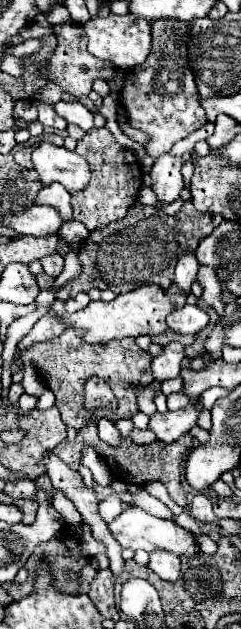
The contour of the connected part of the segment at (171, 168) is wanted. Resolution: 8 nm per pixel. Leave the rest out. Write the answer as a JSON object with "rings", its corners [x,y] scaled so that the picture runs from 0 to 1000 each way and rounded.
{"rings":[[[697,243],[639,256],[622,281],[631,281],[631,304],[647,307],[664,323],[730,320],[747,304],[763,300],[763,285],[747,269],[755,269],[755,253],[714,250]]]}

